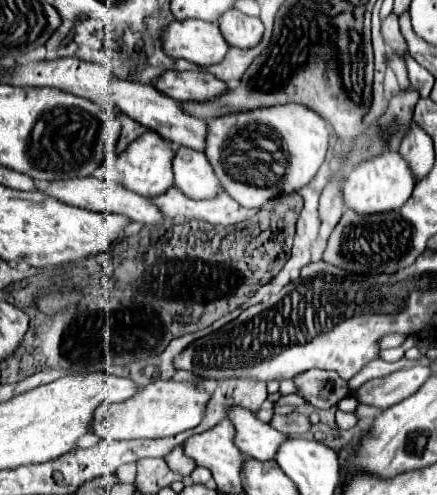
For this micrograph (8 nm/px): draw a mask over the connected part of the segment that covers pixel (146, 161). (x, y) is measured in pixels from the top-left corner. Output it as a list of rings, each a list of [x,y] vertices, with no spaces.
[[[146,132],[138,140],[134,140],[126,148],[126,152],[122,152],[116,158],[114,168],[118,170],[120,182],[126,188],[130,188],[132,192],[138,192],[146,198],[156,198],[156,196],[168,192],[170,186],[174,184],[174,174],[172,174],[174,152],[176,152],[176,148],[172,146],[170,140],[162,140],[162,136],[158,136],[156,132]]]

